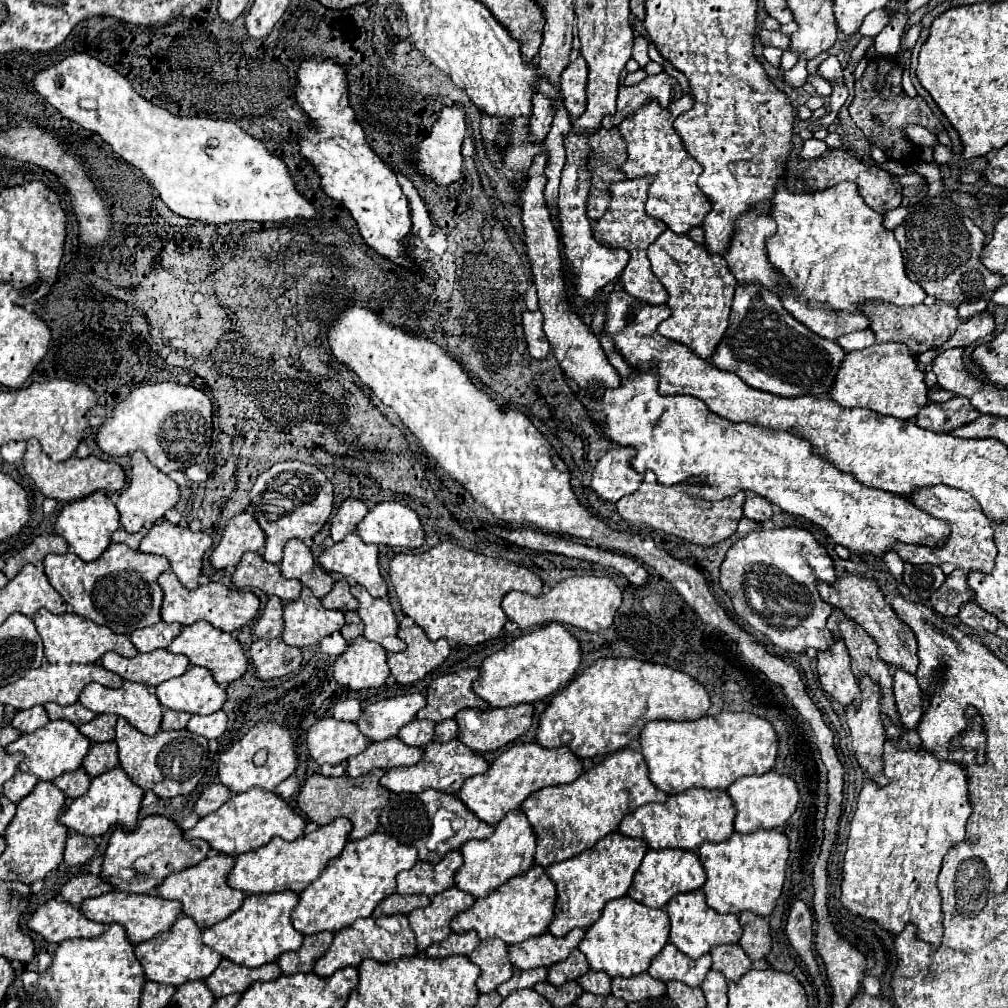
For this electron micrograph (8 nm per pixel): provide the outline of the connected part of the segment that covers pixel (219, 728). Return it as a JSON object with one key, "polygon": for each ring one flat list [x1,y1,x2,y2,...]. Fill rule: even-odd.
{"polygon":[[215,712,211,716,191,716,187,730,193,734,199,734,203,738,219,738,227,728,227,714,225,712]]}

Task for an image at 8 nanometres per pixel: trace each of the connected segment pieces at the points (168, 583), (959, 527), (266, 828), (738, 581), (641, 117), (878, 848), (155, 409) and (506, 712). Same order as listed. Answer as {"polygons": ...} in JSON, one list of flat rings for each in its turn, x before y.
{"polygons":[[[165,572,159,576,159,586,163,588,163,606,161,606,161,620,163,622,177,622,181,626,189,626,197,620,205,620,217,630,235,632,239,626,247,626,259,612,259,598,253,592,229,590,223,584,209,582,205,586,197,586,195,590,187,590,179,584,173,572]],[[933,486,933,488,925,488,915,492,909,498,915,506,919,506,925,512,935,512,935,518,941,518,945,522,949,522,951,526,951,536,945,542,943,550,933,550,927,546,909,546,909,544,897,544,895,552,911,564,935,564,943,570,945,576,949,576,953,570,961,568,963,572,985,572,989,574,995,566,995,556,997,556,997,548,993,542,993,522,979,510,979,504,975,502,975,498,971,498,971,494,963,492,963,490,955,490,949,486]],[[251,788,243,794,231,796,219,810,211,812,209,816,199,818,199,822,191,830,183,832,183,836,189,840,193,838,205,840,213,850,223,852,227,856,239,856,243,852,257,850,269,844,269,840,273,840,275,836,283,840,295,840,303,834,303,828,305,818,299,816,295,810,291,810,285,800,281,800,273,792]],[[759,528,733,544,721,564,721,588,729,594,735,612,755,630,765,634,775,646,787,652,805,652,807,648,827,650,833,646,833,636,827,630,827,618,833,608,821,600,817,584,835,584,835,568,827,550,803,528]],[[689,94,673,100,665,110,659,108,657,100,651,100,641,110,637,110,637,114,625,118,619,124,619,132,627,144,627,162,621,166,621,170,629,180,651,176,645,210,651,218,665,222,675,234,687,234,691,228,701,226,705,214,711,210,711,202,697,186,701,166,687,154,681,136,673,128,673,120,691,106,693,96]],[[885,742,883,750,883,774,889,778,889,784,879,788,873,780,865,780,857,800,843,858,841,904,849,914,873,920,893,936,899,936,907,924,913,924,917,926,917,938,935,948,943,936,937,874,947,850,965,838,965,822,971,814,971,804,967,800,967,776,963,766,955,766,955,762,937,760,927,750,919,750,919,754,913,750,903,752,889,742]],[[175,382,141,386,131,390,131,394,113,408,111,416,99,426,95,442,101,452,109,456,143,450,155,468,169,474,173,470,185,470,207,458,213,434,211,414,211,400,203,390]],[[517,704,511,708,487,708,485,712,479,712,467,708,455,714,455,720,459,724,459,740,471,748,473,752,491,752,497,748,503,748,505,744,513,742,521,734,527,732,527,728,533,722,533,706,531,704]]]}

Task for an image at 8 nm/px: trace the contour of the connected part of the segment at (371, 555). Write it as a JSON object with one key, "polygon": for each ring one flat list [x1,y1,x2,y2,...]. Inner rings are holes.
{"polygon":[[357,534,345,536,345,540,323,550,319,554,319,566,325,572,337,572,345,578,353,578,367,588,373,598,387,596,387,582,379,572,379,552,375,544,365,544]]}

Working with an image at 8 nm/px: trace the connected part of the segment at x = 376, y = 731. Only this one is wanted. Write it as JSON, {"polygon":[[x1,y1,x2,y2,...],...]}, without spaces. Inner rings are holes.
{"polygon":[[403,694,369,704,357,718,357,728,371,742,387,740,397,736,397,732,409,724,415,714,425,706,425,696]]}

